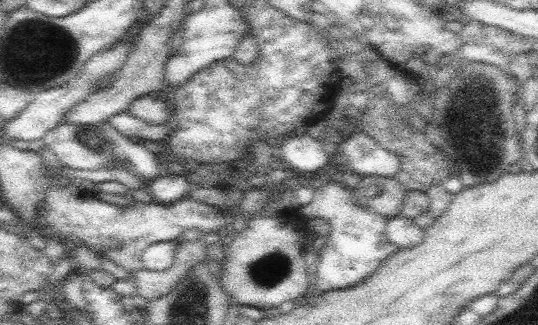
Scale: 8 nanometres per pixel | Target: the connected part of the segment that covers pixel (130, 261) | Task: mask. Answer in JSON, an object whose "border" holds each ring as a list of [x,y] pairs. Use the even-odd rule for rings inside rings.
{"border":[[[48,146],[38,152],[43,157],[45,178],[48,181],[39,215],[52,227],[51,233],[69,245],[83,242],[97,252],[99,257],[105,253],[107,258],[130,274],[144,269],[143,251],[146,248],[164,241],[180,241],[183,233],[189,229],[197,229],[207,238],[217,237],[227,225],[223,214],[225,207],[202,203],[188,196],[170,205],[152,201],[134,205],[128,203],[128,207],[118,202],[101,201],[94,197],[94,191],[80,188],[82,179],[67,179],[67,183],[62,184],[60,179],[63,177],[64,165]]]}

